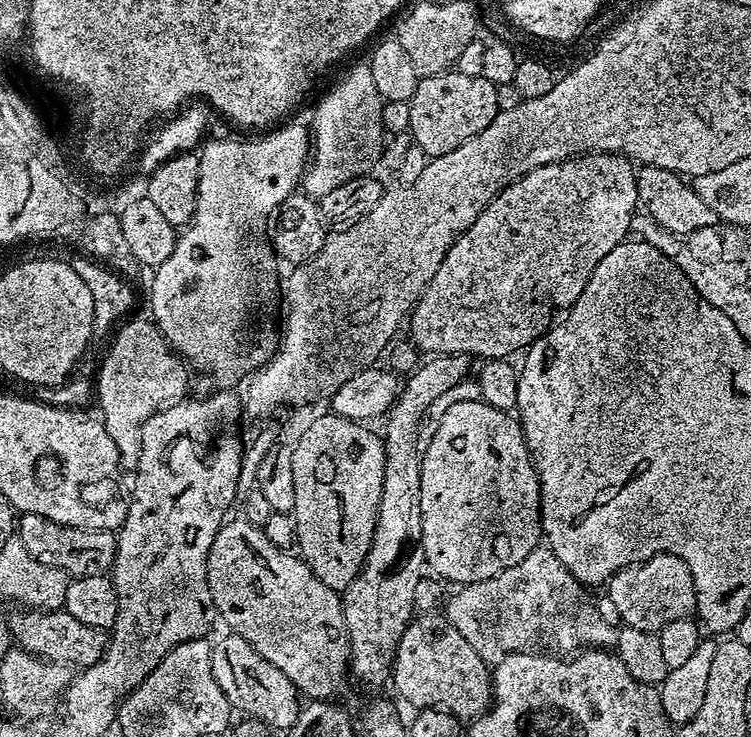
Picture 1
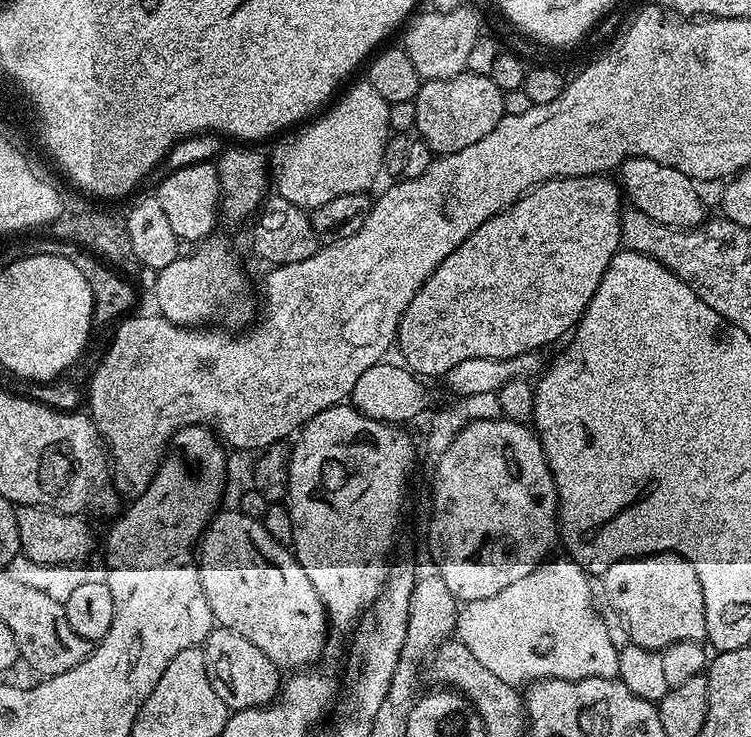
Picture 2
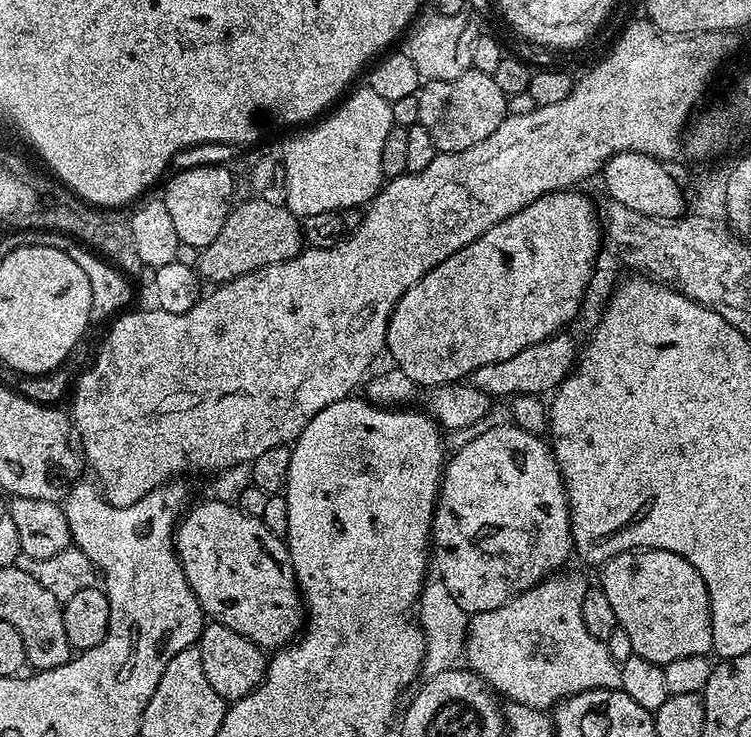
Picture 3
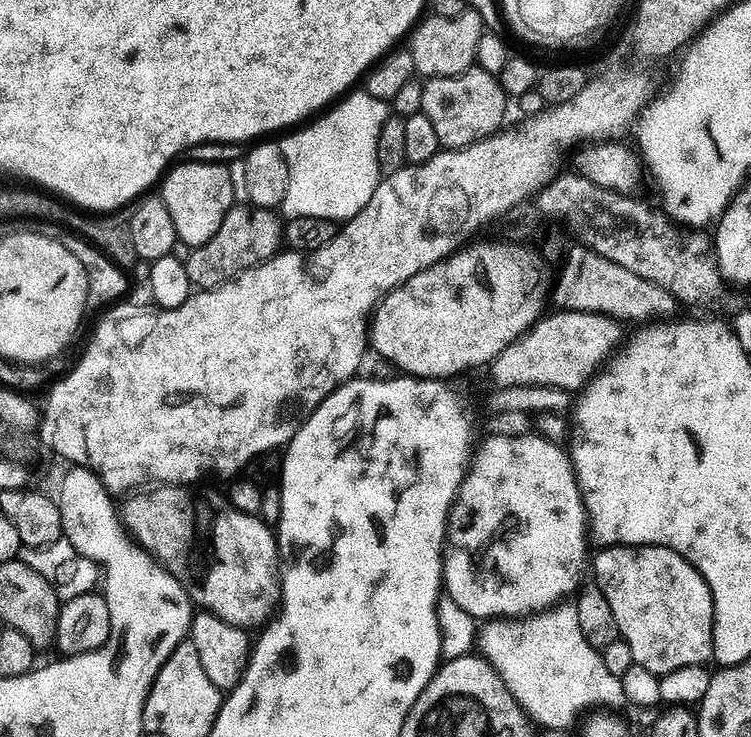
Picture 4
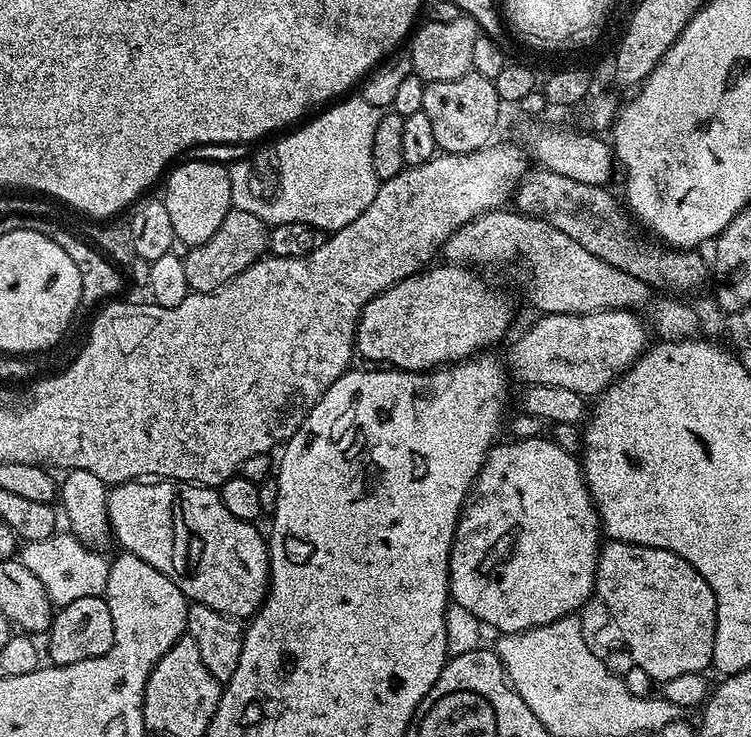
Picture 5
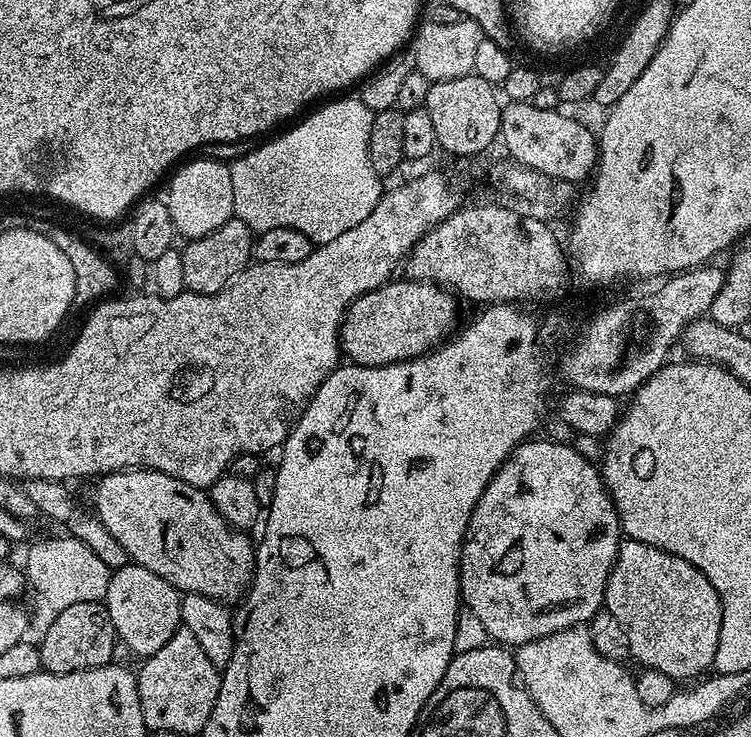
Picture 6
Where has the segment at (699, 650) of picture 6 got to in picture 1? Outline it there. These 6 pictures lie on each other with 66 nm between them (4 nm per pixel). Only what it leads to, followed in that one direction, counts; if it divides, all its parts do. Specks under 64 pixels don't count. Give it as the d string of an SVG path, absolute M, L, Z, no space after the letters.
M660 553L639 566L616 572L607 588L606 596L613 602L621 623L647 634L659 633L671 621L689 619L696 612L693 576L677 556Z

